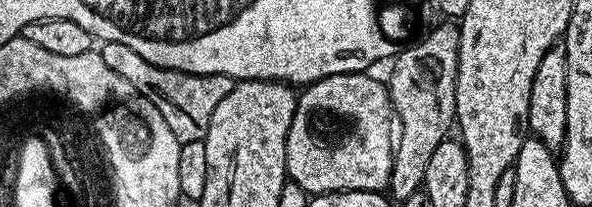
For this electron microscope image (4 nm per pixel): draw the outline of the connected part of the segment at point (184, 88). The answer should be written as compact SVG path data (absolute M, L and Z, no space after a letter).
M114 41L100 42L99 52L103 63L119 75L119 79L127 79L137 96L147 99L163 115L167 127L175 135L175 139L182 143L187 141L204 141L207 131L211 127L211 115L215 115L215 107L231 95L234 78L222 73L181 73L177 69L161 69L157 65L147 63L143 55L131 51L124 43Z

